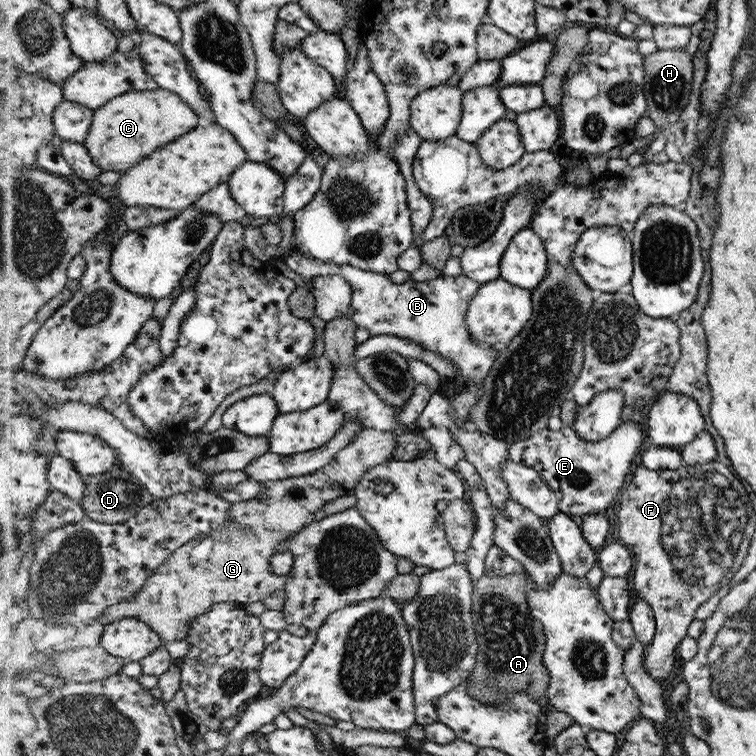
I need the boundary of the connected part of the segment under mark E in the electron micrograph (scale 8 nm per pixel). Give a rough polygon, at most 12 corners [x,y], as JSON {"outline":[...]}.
{"outline":[[625,415],[610,436],[574,426],[512,443],[561,512],[582,517],[616,498],[644,440]]}

